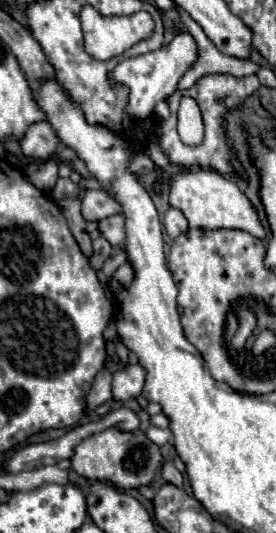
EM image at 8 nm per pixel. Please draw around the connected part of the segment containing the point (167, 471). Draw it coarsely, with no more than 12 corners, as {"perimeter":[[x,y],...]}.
{"perimeter":[[170,460],[162,464],[162,478],[182,488],[182,474]]}

